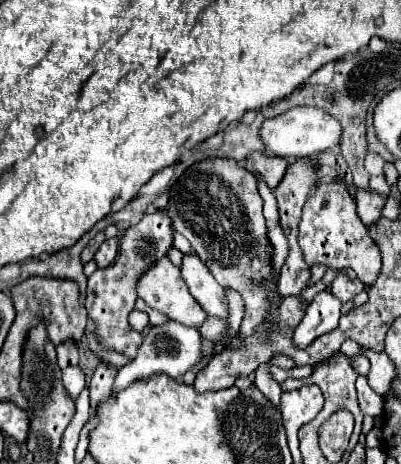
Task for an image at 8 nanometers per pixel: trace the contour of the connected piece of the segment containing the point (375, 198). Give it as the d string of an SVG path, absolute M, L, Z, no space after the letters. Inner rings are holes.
M357 191L357 215L365 223L365 227L373 225L381 217L381 209L385 205L385 197L375 191Z

